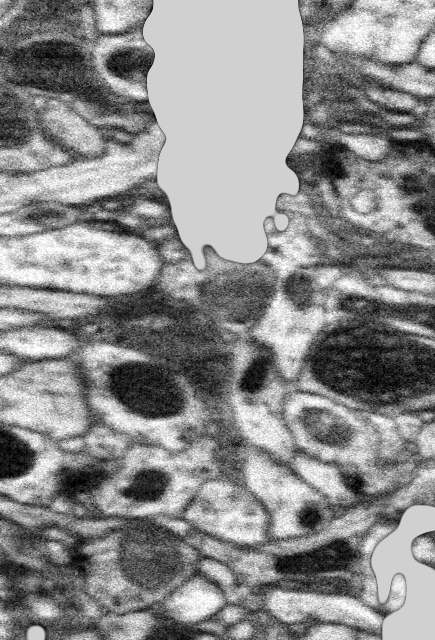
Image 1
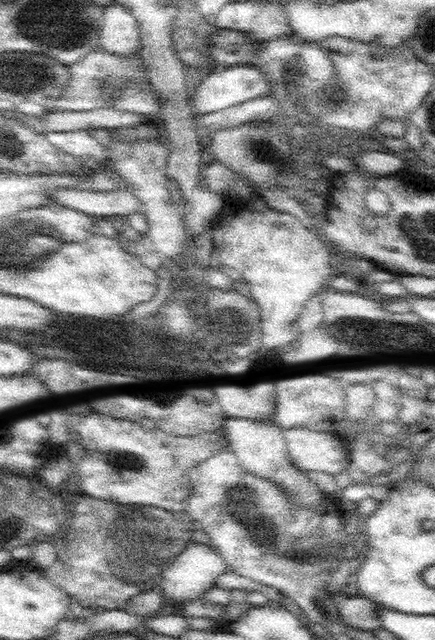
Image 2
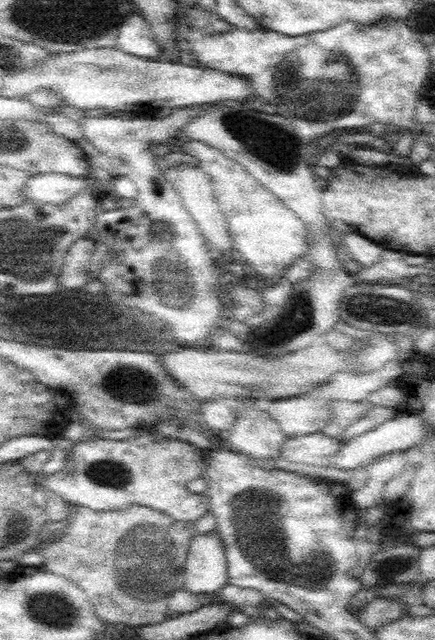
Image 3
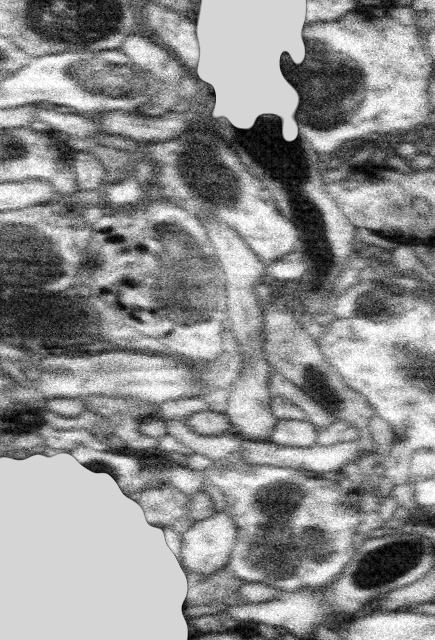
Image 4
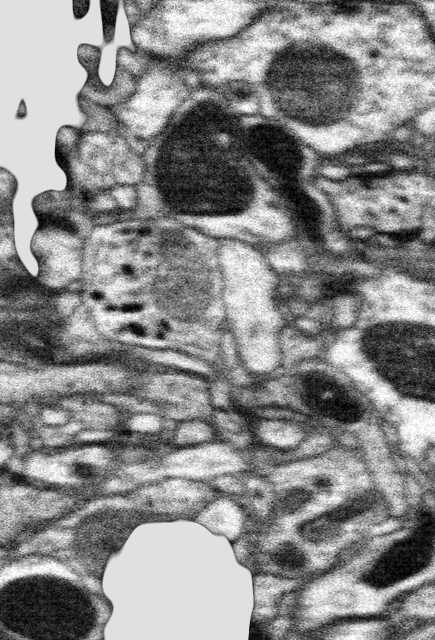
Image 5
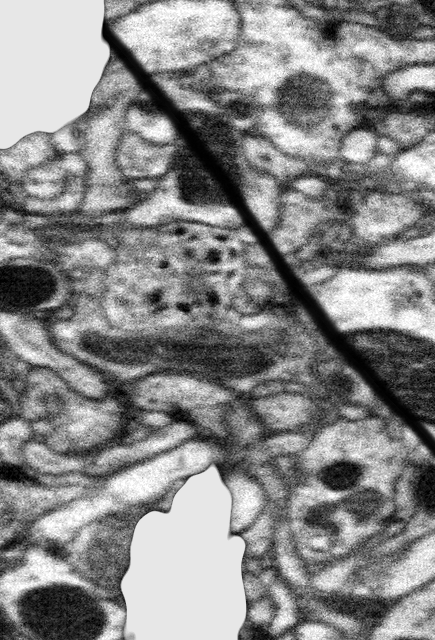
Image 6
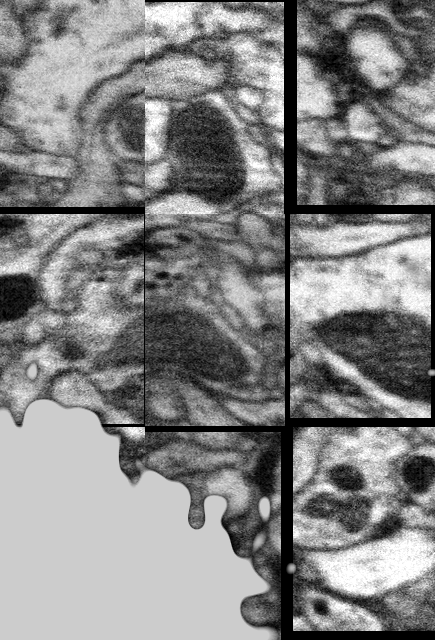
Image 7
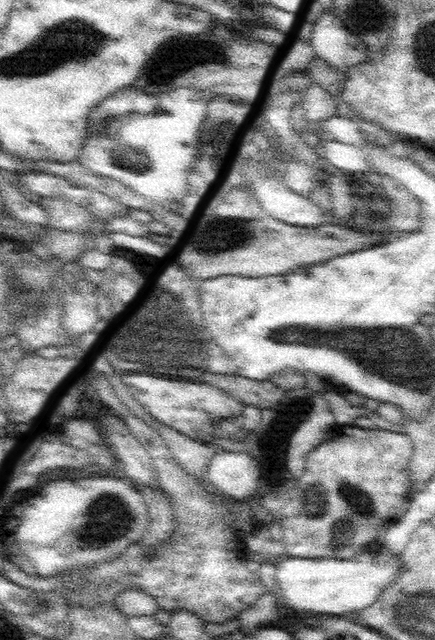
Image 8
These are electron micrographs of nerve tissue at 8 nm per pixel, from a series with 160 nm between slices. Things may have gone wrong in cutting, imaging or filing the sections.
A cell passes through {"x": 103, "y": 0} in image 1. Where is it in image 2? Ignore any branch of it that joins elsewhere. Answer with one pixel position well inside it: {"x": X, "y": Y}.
{"x": 120, "y": 32}

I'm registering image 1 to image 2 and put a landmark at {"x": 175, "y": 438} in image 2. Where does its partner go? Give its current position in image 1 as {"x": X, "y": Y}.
{"x": 175, "y": 450}

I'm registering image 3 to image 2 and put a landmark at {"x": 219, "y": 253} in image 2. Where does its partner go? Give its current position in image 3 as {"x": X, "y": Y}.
{"x": 213, "y": 224}

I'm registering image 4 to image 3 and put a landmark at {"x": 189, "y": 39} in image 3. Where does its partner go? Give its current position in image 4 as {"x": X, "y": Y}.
{"x": 182, "y": 42}

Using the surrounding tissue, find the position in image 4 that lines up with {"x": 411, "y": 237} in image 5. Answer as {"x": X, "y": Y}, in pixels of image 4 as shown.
{"x": 408, "y": 234}

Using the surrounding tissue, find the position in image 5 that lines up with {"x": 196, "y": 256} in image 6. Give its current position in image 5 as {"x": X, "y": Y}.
{"x": 177, "y": 264}

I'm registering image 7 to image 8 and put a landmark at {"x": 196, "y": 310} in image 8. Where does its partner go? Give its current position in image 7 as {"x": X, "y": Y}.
{"x": 212, "y": 312}

